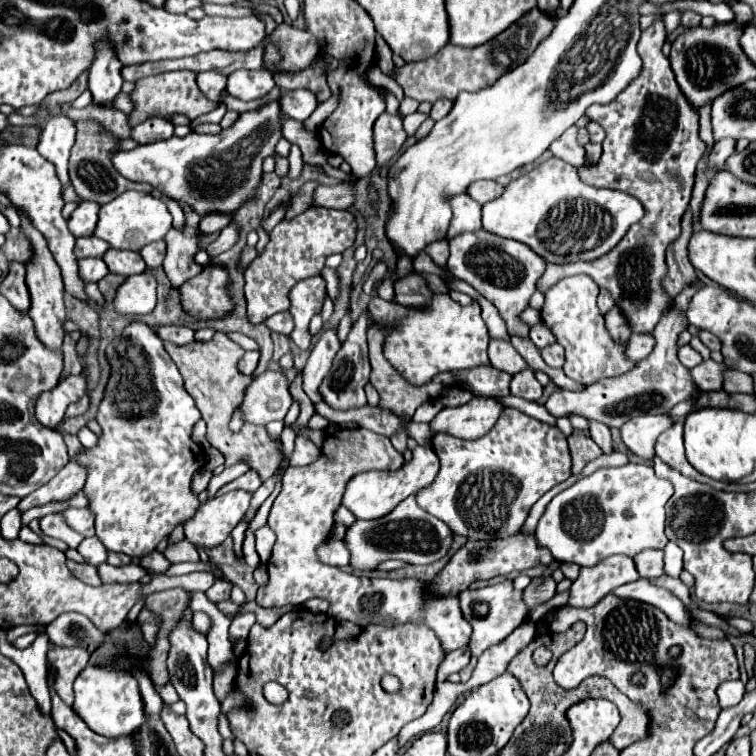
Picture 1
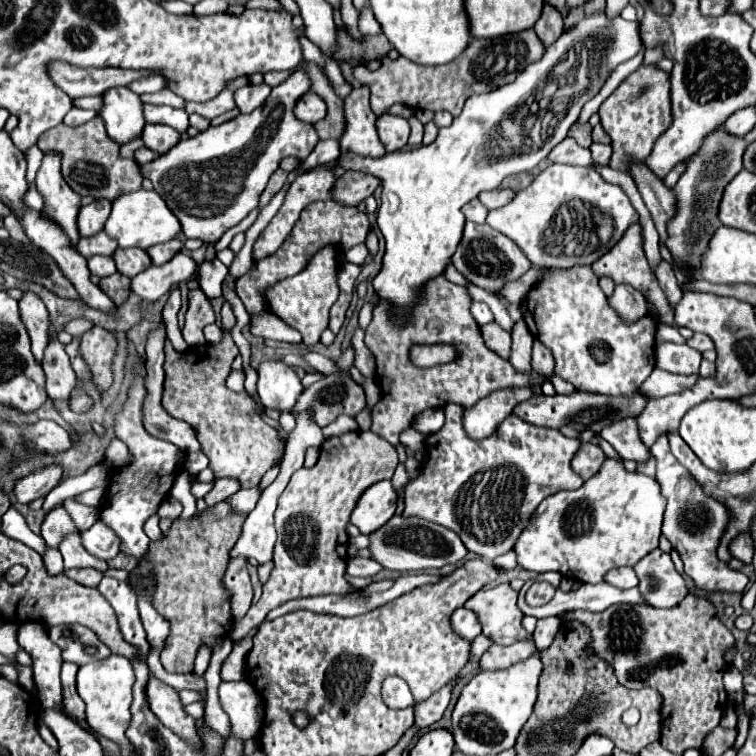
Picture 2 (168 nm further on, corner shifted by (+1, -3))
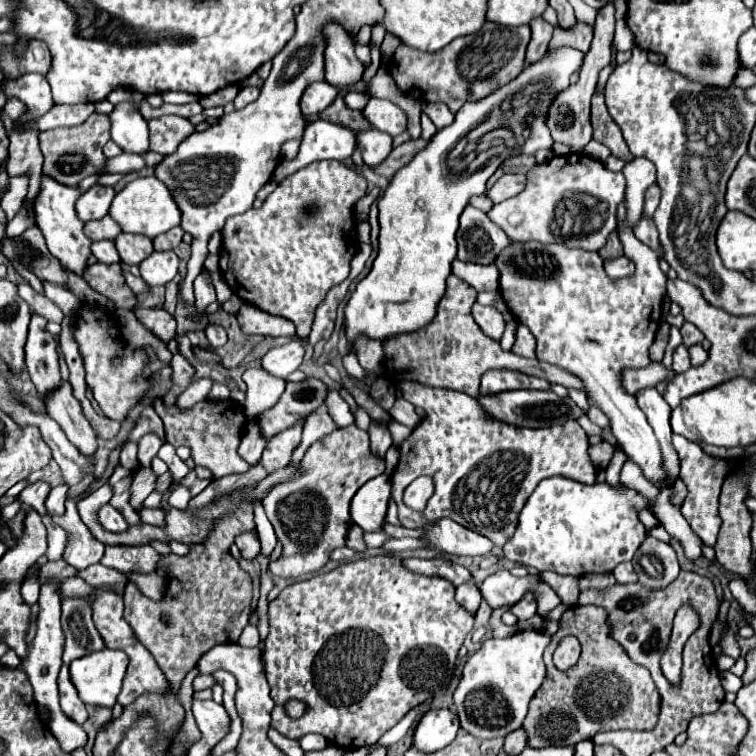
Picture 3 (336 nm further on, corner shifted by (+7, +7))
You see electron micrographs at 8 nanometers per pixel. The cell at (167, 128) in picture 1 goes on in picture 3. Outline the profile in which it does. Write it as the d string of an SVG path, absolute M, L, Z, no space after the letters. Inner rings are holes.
M159 116L149 120L149 148L167 156L179 146L179 142L193 132L193 124L181 116Z

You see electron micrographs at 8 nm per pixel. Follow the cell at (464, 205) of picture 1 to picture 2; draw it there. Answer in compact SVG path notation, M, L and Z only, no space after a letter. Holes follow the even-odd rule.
M475 198L475 200L471 200L467 206L463 206L463 214L465 214L465 218L467 220L471 220L471 222L479 222L479 224L483 224L485 222L485 218L487 218L487 208Z

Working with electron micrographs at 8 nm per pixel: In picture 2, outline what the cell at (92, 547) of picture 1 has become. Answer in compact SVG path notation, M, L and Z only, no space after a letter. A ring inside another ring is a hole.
M101 520L83 532L83 546L87 546L87 552L103 560L111 560L121 552L119 542L119 536Z

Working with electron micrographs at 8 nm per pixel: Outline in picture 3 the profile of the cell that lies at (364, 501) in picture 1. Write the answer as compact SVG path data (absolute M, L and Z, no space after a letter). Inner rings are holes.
M381 474L363 484L351 500L351 520L365 532L377 532L385 524L387 502L391 496L391 480Z

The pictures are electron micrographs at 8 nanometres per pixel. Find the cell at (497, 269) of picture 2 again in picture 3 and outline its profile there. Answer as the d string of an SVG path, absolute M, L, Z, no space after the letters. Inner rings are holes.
M467 206L461 214L461 226L457 230L459 252L457 258L475 264L493 264L509 244L509 236L493 224L485 212Z

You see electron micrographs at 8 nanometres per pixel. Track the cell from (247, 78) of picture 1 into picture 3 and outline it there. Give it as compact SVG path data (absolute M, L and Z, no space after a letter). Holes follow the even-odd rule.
M243 86L243 88L239 90L239 94L237 94L237 98L233 100L233 104L235 104L235 108L239 110L239 108L243 108L243 106L251 104L253 100L257 100L257 96L259 96L259 88L253 88L253 86Z

